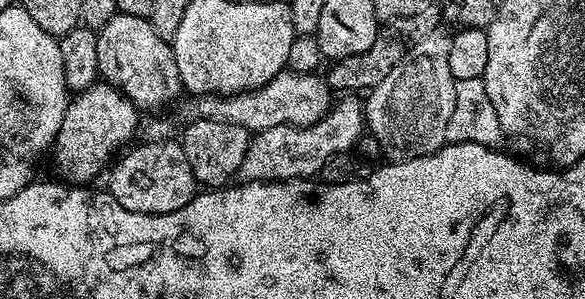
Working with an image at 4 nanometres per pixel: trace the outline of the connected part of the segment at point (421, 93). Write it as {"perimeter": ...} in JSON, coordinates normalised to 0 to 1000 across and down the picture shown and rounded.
{"perimeter":[[[750,90],[738,117],[725,117],[711,157],[624,328],[624,428],[631,455],[650,475],[653,525],[662,542],[696,538],[742,512],[764,482],[766,398],[779,358],[779,291],[773,237],[766,237],[766,157],[771,100]]]}

